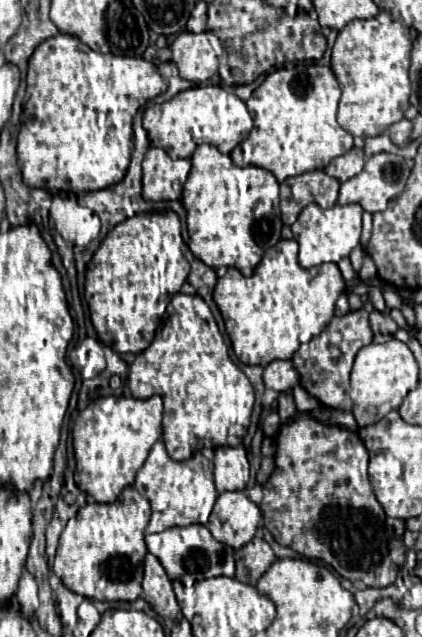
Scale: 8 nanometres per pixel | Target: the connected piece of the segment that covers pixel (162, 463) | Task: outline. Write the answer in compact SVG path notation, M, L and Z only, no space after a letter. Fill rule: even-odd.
M162 441L154 443L146 463L142 465L134 481L134 489L142 497L146 497L152 505L152 517L146 527L148 535L160 533L174 525L192 525L192 523L206 525L208 523L210 511L218 497L214 479L212 479L212 469L214 469L212 457L214 457L212 449L202 449L202 451L196 451L186 461L174 461L166 453L166 447Z

